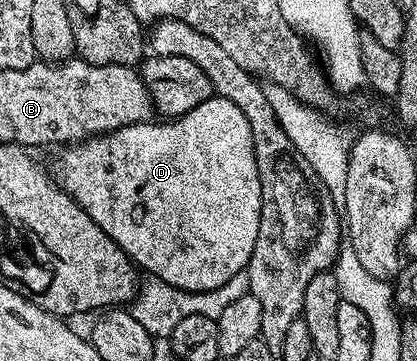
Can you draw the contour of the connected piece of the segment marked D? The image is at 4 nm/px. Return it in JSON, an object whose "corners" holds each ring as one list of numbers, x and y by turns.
{"corners":[[213,95,182,117,151,119,135,125,125,125,111,133,102,133,98,137,88,138,87,141,71,144,63,148,61,153,62,158,58,161,58,173,62,176,61,188,98,224,100,231,112,238,130,256,135,266,149,276,159,277,164,283,182,288,186,292,206,292,224,286,224,283,239,273,239,267,246,266,250,261,256,247,256,235,260,231,262,180,256,167,256,151,252,147,252,127,248,127,248,119,244,119,244,111,240,111,236,103]]}

